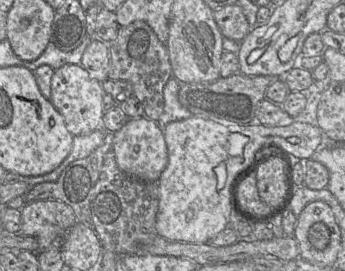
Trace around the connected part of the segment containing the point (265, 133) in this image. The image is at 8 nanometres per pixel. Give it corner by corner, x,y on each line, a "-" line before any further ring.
192,115
188,119
174,121
165,126
164,136
169,161
160,178
160,206
156,230
162,238
184,243
207,243
231,223
231,217
234,215
234,184
241,174
256,163
266,148
279,147
289,152
294,161
306,161
324,144
329,143
316,124
292,119
284,126
266,126
258,122
238,125

